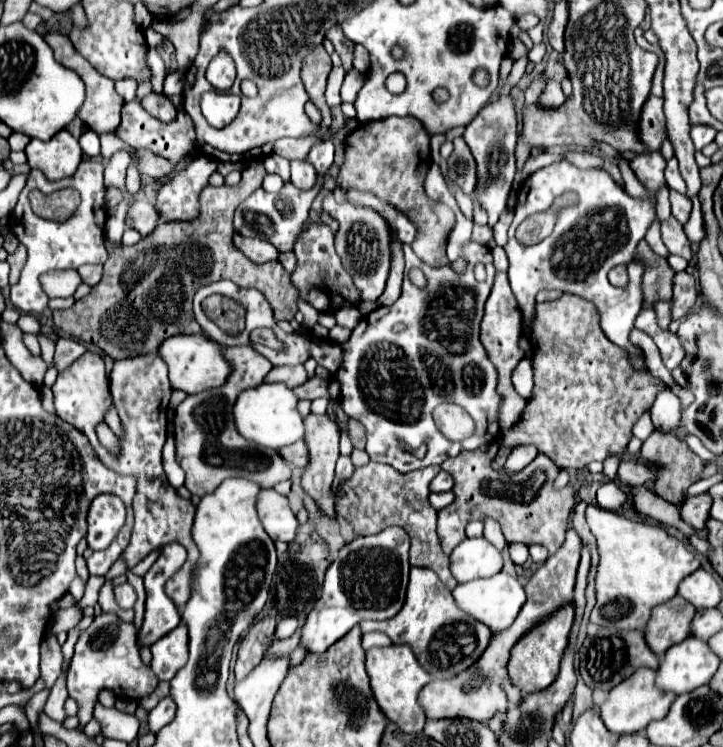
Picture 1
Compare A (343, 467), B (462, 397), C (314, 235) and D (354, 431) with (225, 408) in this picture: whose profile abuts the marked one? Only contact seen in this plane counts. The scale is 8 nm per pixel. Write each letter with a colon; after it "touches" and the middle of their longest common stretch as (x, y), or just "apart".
A: apart
B: touches (252, 348)
C: apart
D: apart

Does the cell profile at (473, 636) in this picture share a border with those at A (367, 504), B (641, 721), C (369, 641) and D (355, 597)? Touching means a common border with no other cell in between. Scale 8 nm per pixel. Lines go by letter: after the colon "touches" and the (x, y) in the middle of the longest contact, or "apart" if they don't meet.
A: touches (435, 573)
B: apart
C: touches (380, 632)
D: touches (402, 603)

